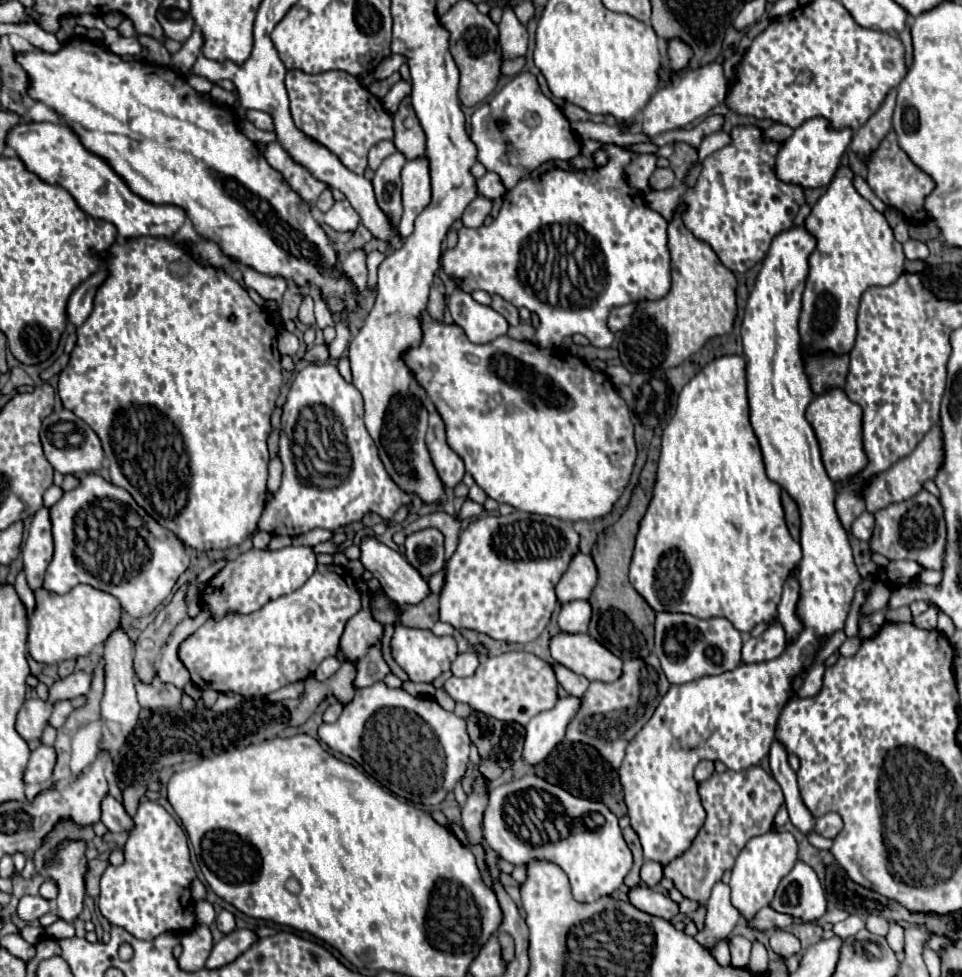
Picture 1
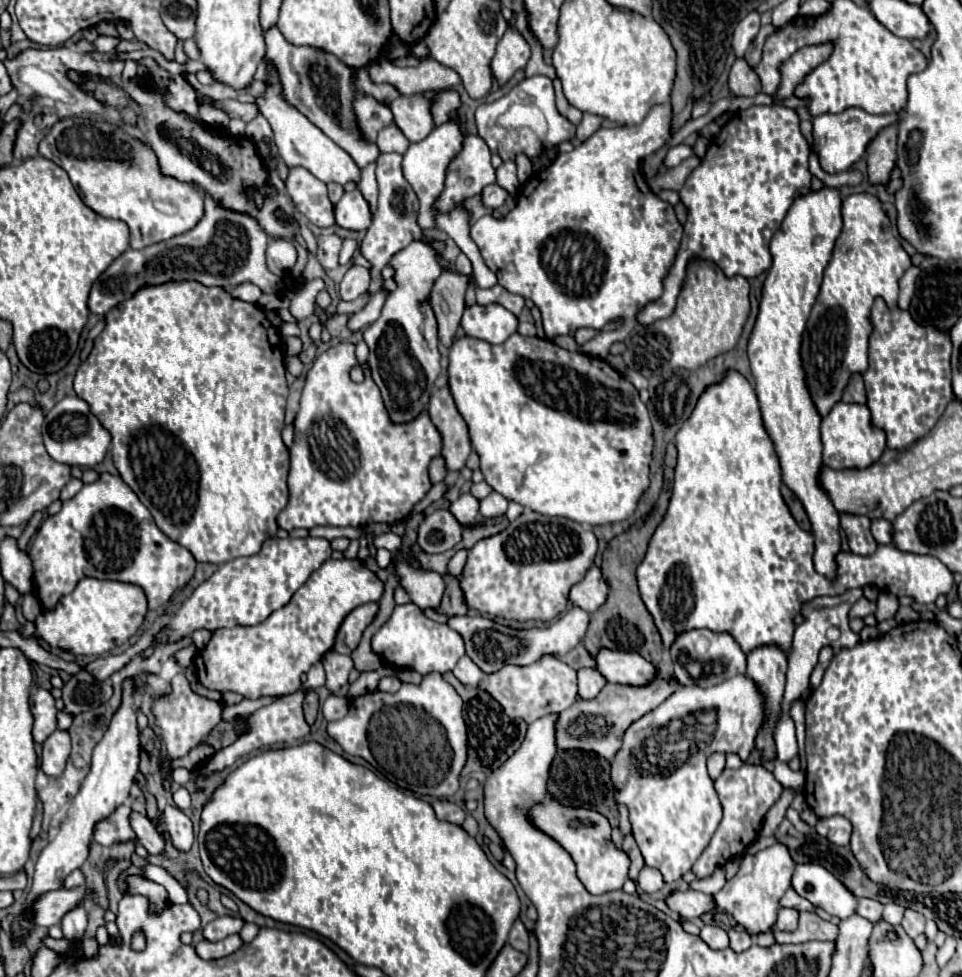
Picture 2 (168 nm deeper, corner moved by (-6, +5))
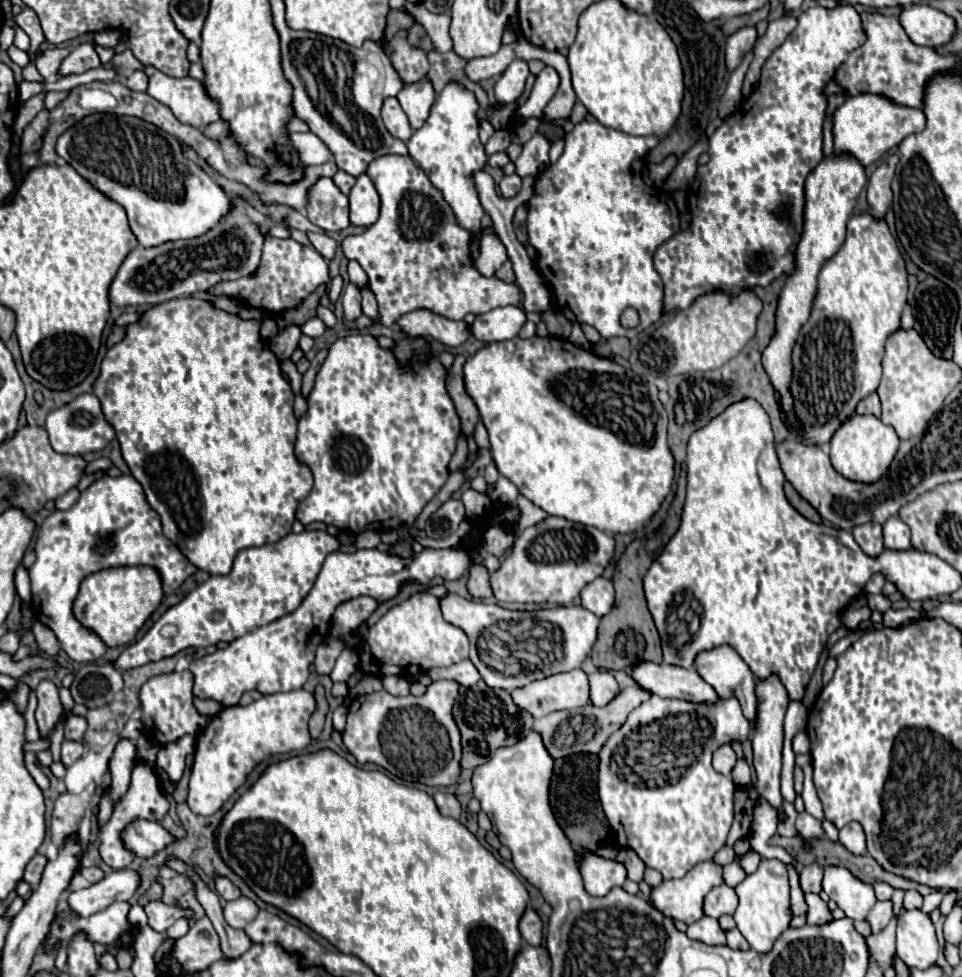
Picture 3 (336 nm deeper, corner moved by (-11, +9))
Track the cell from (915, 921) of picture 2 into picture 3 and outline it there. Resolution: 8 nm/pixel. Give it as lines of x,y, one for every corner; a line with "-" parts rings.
937,890
937,892
931,892
929,896
925,896
925,902
923,902
923,912
931,912
935,906
939,906
941,904
941,900
943,900
943,890

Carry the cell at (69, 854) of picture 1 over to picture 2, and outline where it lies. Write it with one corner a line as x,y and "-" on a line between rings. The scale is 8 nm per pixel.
80,902
76,908
66,912
62,922
60,922
64,938
68,938
72,944
78,944
80,938
84,936
86,922
88,922
88,912
86,912
86,906

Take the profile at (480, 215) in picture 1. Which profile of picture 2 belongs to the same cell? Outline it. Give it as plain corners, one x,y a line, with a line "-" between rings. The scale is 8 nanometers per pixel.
490,184
482,190
482,204
486,208
498,208
498,206
504,204
506,196
508,196
506,190
502,190
498,184

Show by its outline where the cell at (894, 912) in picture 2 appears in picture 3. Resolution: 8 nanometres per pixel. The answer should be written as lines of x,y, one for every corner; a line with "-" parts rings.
909,890
905,894
905,900
903,900
903,908
905,910
911,910
911,908
921,908
923,904
923,896
917,892
917,890

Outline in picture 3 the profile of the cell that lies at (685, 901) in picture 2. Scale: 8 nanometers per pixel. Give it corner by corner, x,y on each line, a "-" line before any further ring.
721,884
719,888
713,888
709,894
707,894
707,900
705,900
705,916
711,916
711,918
719,918
723,914
733,914
735,908
739,904
739,898
735,894
735,890
727,884

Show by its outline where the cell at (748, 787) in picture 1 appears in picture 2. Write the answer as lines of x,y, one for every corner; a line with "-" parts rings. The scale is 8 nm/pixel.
742,764
738,770
726,768
720,774
720,778
714,780
714,788
724,808
724,816
710,844
706,846
702,856
692,866
692,872
696,874
696,878
708,878
718,866
724,866
728,860
746,854
746,848
756,840
760,832
766,812
778,802
784,790
782,784
774,778
774,774
766,770
762,764

